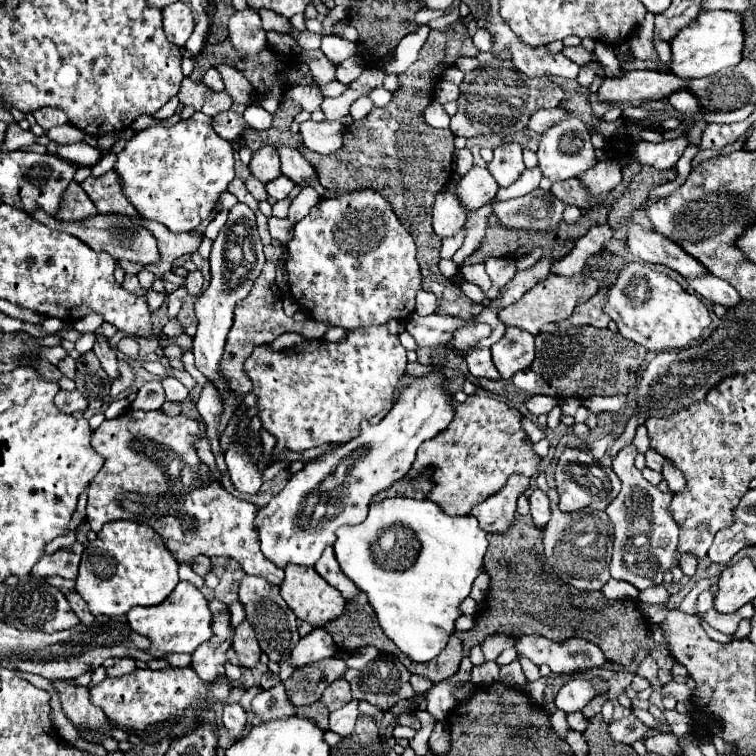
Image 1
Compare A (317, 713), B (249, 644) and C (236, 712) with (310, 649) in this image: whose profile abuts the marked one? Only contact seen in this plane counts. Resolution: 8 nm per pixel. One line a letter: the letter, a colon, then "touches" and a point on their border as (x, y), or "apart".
A: apart
B: apart
C: apart

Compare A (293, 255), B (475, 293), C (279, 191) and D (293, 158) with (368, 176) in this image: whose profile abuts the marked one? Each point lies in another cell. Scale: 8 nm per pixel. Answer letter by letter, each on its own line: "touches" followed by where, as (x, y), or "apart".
A: touches (400, 222)
B: touches (467, 296)
C: apart
D: touches (301, 153)

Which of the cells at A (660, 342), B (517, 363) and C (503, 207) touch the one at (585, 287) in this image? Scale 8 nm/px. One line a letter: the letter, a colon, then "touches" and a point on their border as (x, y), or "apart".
A: touches (617, 276)
B: touches (521, 328)
C: apart

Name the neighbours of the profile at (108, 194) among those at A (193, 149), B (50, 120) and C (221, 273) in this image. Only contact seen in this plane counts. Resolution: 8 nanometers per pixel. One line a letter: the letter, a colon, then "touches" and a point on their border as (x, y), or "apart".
A: touches (124, 193)
B: apart
C: apart

